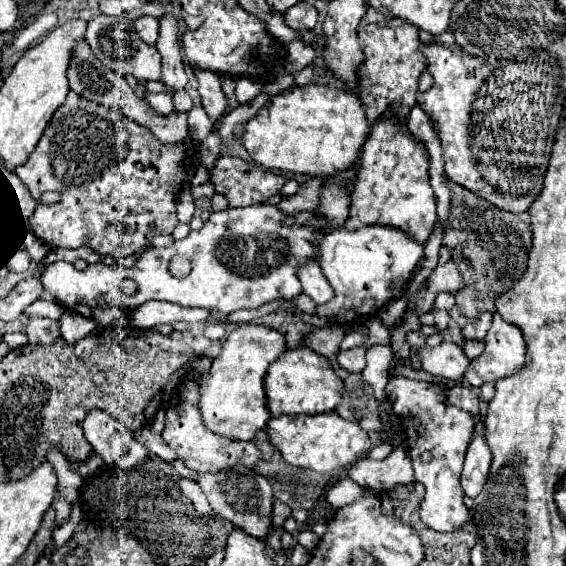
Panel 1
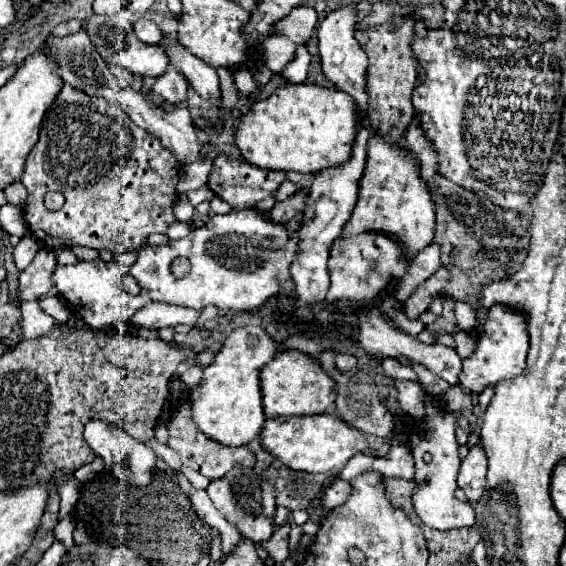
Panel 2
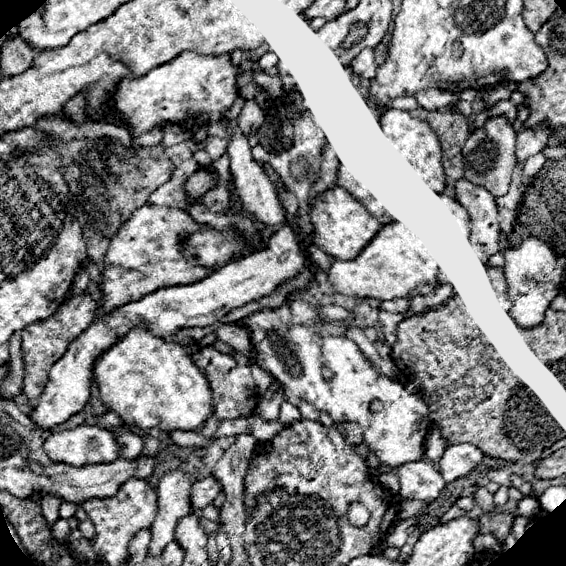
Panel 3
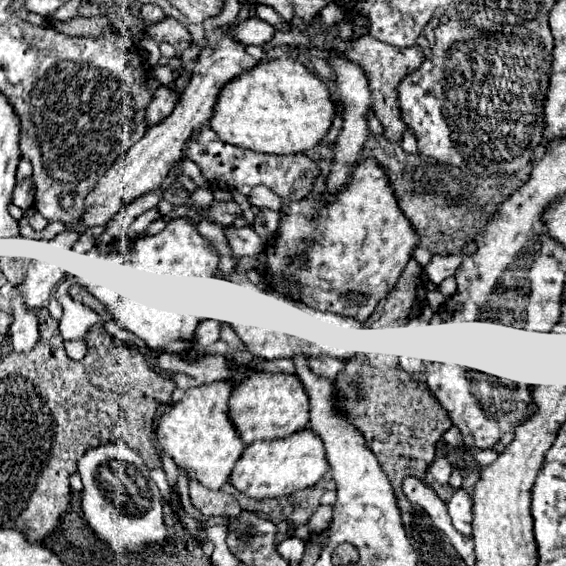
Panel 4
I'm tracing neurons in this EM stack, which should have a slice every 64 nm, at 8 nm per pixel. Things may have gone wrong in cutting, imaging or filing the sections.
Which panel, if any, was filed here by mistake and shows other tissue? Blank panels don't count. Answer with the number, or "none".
none

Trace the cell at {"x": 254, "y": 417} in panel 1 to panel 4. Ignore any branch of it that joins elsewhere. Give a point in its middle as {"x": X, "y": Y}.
{"x": 197, "y": 433}

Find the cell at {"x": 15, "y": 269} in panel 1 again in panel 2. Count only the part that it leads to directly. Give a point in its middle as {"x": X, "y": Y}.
{"x": 25, "y": 253}

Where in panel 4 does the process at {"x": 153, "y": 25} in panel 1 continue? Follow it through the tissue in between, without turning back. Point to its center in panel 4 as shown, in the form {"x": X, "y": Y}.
{"x": 151, "y": 13}

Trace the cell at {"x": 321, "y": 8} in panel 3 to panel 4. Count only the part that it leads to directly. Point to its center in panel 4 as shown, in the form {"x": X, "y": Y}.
{"x": 460, "y": 509}

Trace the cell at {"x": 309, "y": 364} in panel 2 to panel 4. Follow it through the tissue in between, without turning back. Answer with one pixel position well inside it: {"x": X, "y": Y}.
{"x": 264, "y": 405}

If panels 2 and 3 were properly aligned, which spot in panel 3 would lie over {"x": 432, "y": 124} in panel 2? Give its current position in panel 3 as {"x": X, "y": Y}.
{"x": 50, "y": 283}

